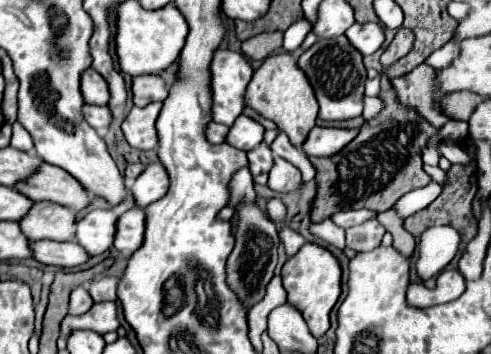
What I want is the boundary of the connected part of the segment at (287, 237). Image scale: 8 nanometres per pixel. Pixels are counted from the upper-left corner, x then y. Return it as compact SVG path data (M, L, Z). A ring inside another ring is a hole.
M284 227L284 229L280 231L280 239L282 239L284 247L286 247L286 255L288 255L288 257L292 257L292 255L306 243L304 237L298 235L296 231L292 231L290 227Z

